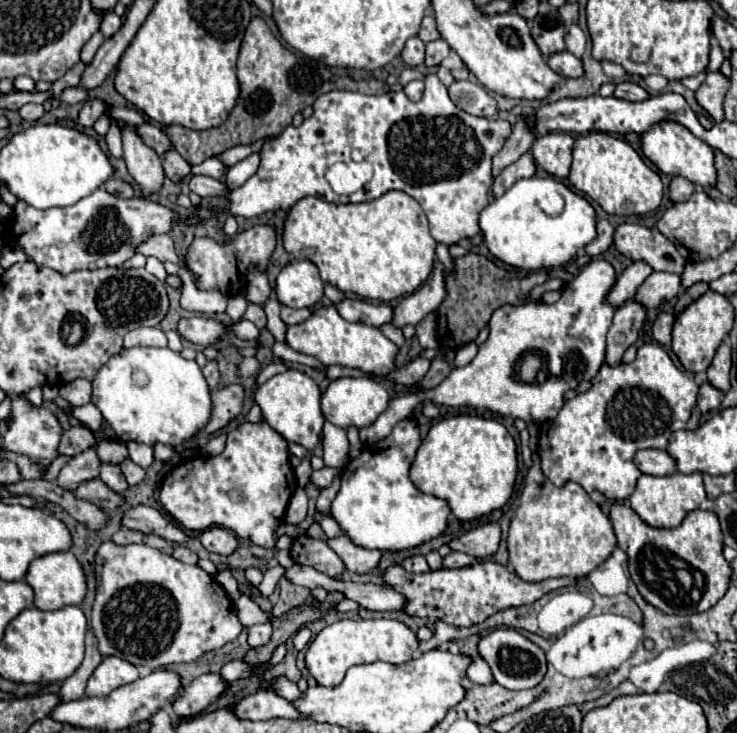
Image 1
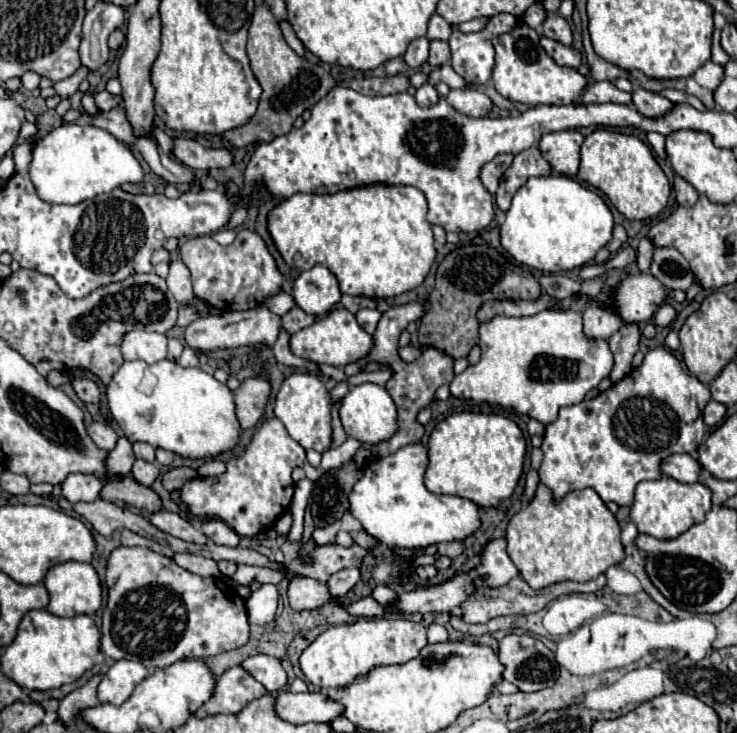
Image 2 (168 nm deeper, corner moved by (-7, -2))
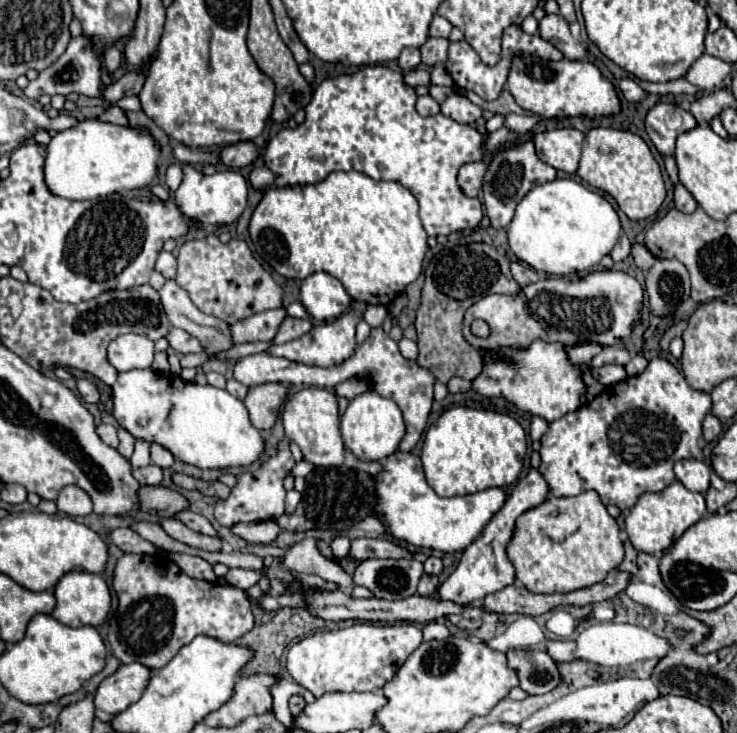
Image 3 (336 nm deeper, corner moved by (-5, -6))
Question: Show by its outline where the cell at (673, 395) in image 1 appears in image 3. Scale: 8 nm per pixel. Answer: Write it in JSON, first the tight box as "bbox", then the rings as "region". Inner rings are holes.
{"bbox":[540,357,712,509],"region":[[[656,357],[648,363],[644,373],[606,387],[578,411],[566,413],[564,417],[552,421],[550,431],[542,437],[540,473],[548,481],[554,497],[568,497],[594,489],[604,505],[630,509],[642,493],[662,491],[674,481],[672,467],[676,461],[694,459],[700,455],[702,421],[710,409],[712,401],[708,393],[692,389],[670,361]]]}

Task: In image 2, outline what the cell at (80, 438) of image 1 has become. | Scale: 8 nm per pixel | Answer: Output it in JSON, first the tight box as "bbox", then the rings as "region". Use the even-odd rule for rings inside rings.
{"bbox":[88,423,118,451],"region":[[[92,423],[92,425],[88,425],[88,435],[104,451],[114,449],[114,445],[118,441],[116,433],[108,425],[104,425],[104,423]]]}

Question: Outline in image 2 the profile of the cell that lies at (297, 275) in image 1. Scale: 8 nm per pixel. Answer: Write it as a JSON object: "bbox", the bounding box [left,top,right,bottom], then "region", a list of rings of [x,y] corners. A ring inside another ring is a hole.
{"bbox":[292,265,342,317],"region":[[[314,265],[296,277],[292,297],[302,311],[322,317],[340,301],[342,293],[330,269],[324,265]]]}

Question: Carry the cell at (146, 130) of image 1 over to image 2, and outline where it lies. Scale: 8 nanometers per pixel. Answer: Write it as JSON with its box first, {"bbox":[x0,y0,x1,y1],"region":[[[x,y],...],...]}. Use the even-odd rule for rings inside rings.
{"bbox":[172,137,232,171],"region":[[[174,137],[172,155],[196,171],[210,171],[216,167],[228,167],[232,163],[232,155],[226,149],[206,149],[196,139],[184,137]]]}

